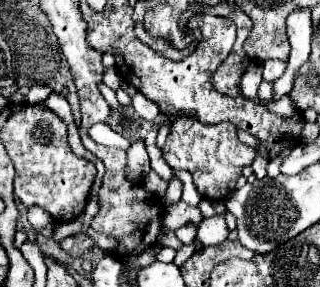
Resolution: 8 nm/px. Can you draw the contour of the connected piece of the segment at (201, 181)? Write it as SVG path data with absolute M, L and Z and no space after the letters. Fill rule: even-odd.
M178 118L172 124L172 132L162 148L162 156L172 170L188 170L194 178L196 190L206 200L226 200L234 190L244 164L252 164L256 158L254 148L242 144L236 136L236 126L228 122L202 124L196 118Z

